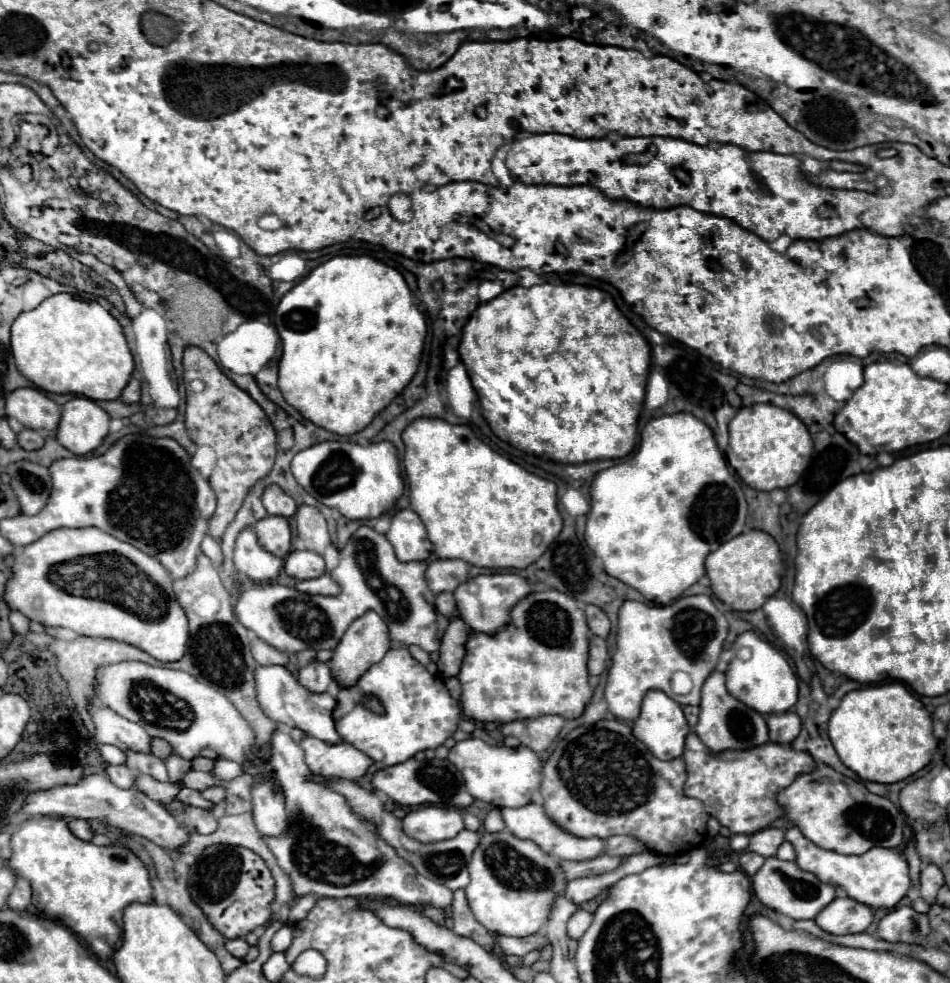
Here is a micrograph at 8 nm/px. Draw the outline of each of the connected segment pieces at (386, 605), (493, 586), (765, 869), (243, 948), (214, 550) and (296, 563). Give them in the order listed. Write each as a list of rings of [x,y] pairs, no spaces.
[[[360,526],[350,542],[340,550],[340,564],[330,572],[332,578],[342,586],[342,592],[338,596],[310,596],[304,594],[296,588],[282,586],[282,584],[256,584],[250,580],[240,578],[238,580],[238,596],[236,596],[236,606],[234,614],[244,624],[248,630],[252,630],[258,638],[268,642],[280,652],[292,654],[300,652],[304,648],[314,648],[314,650],[334,650],[342,638],[342,634],[348,630],[352,620],[358,616],[364,616],[368,610],[374,610],[390,628],[390,638],[392,642],[402,642],[406,646],[418,644],[426,652],[434,652],[440,646],[440,640],[444,636],[444,630],[448,626],[448,618],[442,616],[436,606],[434,606],[434,594],[428,590],[428,584],[424,580],[424,570],[426,562],[400,562],[392,550],[392,544],[386,540],[384,534],[378,534],[370,526]]]
[[[502,572],[502,574],[480,574],[480,576],[474,576],[474,578],[466,580],[464,584],[460,584],[454,590],[454,596],[456,596],[456,602],[458,602],[460,618],[474,632],[498,634],[500,630],[504,630],[504,626],[508,626],[508,614],[510,614],[512,606],[516,606],[516,602],[526,598],[530,592],[532,592],[532,584],[526,578],[522,578],[518,574]]]
[[[776,856],[766,858],[762,868],[752,876],[752,888],[756,898],[772,908],[778,910],[794,920],[812,920],[820,910],[824,910],[834,898],[836,898],[836,888],[830,884],[820,882],[814,874],[804,872],[798,868],[796,862],[784,862]]]
[[[238,938],[238,940],[228,940],[226,942],[226,950],[232,954],[232,956],[236,956],[236,958],[244,958],[246,956],[246,952],[248,952],[248,942],[246,940],[242,940],[242,938]]]
[[[206,534],[204,540],[202,540],[202,552],[204,552],[212,562],[222,562],[222,550],[220,550],[220,544],[218,544],[210,534]]]
[[[292,550],[284,560],[284,572],[296,580],[318,578],[326,572],[324,558],[316,552],[310,552],[310,550],[302,550],[302,552]]]

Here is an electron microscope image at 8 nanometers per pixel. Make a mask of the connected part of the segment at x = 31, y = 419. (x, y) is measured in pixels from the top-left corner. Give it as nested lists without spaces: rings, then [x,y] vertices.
[[[16,388],[14,392],[10,392],[6,396],[6,416],[16,418],[22,426],[32,428],[32,430],[40,430],[40,428],[48,428],[54,430],[60,422],[60,406],[56,402],[52,402],[42,390],[38,388]]]

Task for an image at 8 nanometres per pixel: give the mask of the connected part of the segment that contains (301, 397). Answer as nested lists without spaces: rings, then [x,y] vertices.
[[[367,255],[336,256],[304,276],[280,300],[274,326],[282,338],[278,388],[284,400],[316,426],[340,436],[364,430],[408,386],[426,338],[426,320],[402,274]]]

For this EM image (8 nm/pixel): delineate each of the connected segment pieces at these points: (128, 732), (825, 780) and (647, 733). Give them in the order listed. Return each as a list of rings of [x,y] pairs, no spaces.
[[[96,702],[88,704],[88,712],[96,726],[94,738],[98,744],[114,744],[120,750],[150,752],[152,736],[140,724],[118,716],[116,712]]]
[[[818,764],[814,772],[800,774],[778,794],[788,820],[816,846],[840,854],[864,854],[868,848],[898,848],[904,840],[904,814],[888,798],[870,794],[864,784],[850,780],[830,766]]]
[[[648,690],[648,694],[644,694],[640,714],[632,724],[632,734],[640,742],[644,742],[644,746],[648,746],[648,750],[652,750],[652,754],[656,754],[656,758],[672,760],[672,758],[682,756],[684,738],[688,732],[690,732],[690,728],[688,728],[688,722],[684,718],[678,702],[668,698],[662,690]]]

